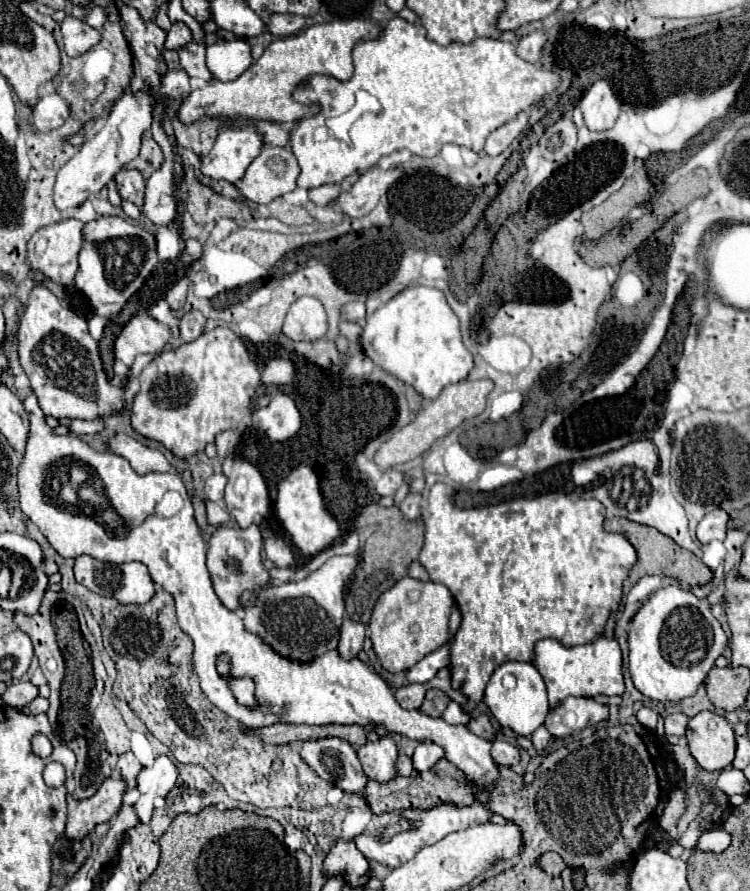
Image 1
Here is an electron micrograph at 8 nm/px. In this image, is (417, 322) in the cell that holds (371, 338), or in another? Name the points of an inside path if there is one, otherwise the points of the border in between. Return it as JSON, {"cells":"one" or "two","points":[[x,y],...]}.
{"cells":"one","points":[[374,329]]}

